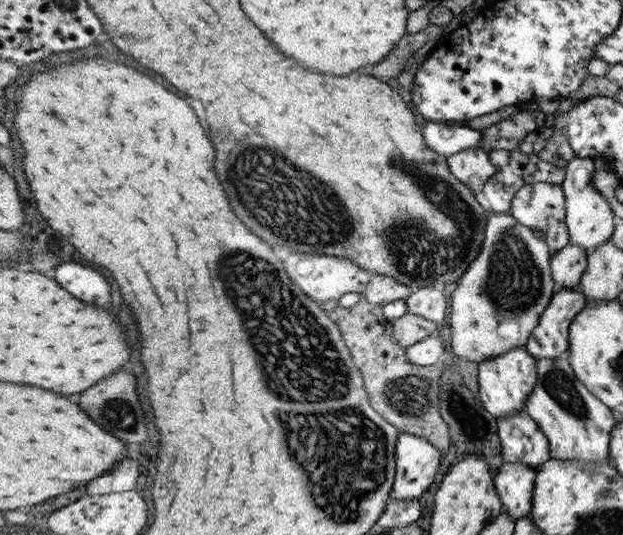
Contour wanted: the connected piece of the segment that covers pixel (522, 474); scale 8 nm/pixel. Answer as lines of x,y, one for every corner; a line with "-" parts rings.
504,462
496,471
495,487
501,497
503,512
519,518
529,517
537,472
523,463

